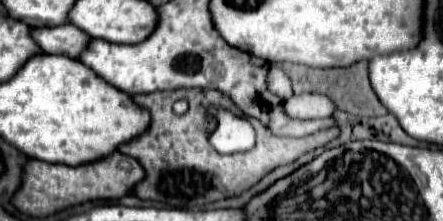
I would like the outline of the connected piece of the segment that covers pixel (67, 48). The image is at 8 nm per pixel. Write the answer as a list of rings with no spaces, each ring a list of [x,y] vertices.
[[[62,24],[54,28],[30,28],[32,40],[46,54],[62,54],[76,58],[82,52],[82,42],[86,42],[86,34],[82,34],[76,26]]]

